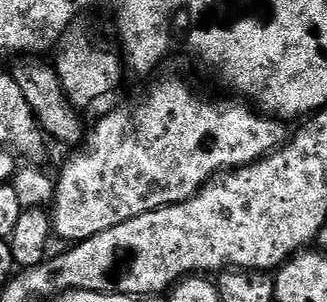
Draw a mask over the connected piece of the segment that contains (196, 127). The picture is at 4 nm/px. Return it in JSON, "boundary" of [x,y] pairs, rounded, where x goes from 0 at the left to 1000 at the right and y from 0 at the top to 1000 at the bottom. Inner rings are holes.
{"boundary":[[[538,245],[474,258],[419,325],[349,354],[321,391],[300,394],[294,421],[266,434],[254,480],[211,507],[220,513],[187,556],[183,589],[177,576],[168,593],[171,649],[153,685],[162,778],[187,788],[196,808],[260,801],[275,795],[275,781],[300,781],[300,768],[324,768],[324,755],[410,728],[410,715],[581,662],[673,566],[761,550],[780,536],[771,510],[801,526],[853,493],[881,460],[878,414],[859,394],[807,377],[795,384],[752,351],[755,341],[624,338],[621,318],[596,311]],[[685,391],[697,391],[697,417],[722,417],[722,404],[734,404],[734,457],[697,457],[697,470],[709,470],[709,497],[746,497],[746,510],[722,510],[722,523],[697,523],[697,510],[673,523],[673,497],[636,510],[612,497],[612,457],[624,457],[636,430],[661,430],[661,417],[685,430]]]}

